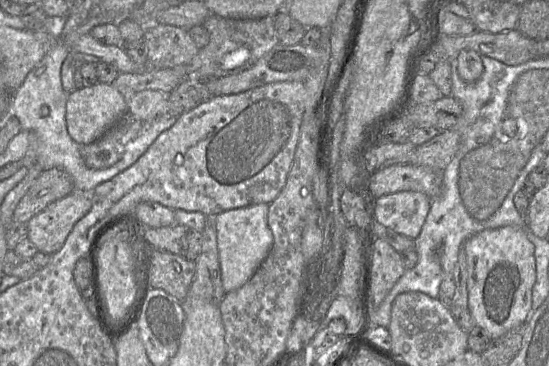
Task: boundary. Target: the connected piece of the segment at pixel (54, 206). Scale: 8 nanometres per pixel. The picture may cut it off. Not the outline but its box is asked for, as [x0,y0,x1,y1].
[27,191,91,252]

